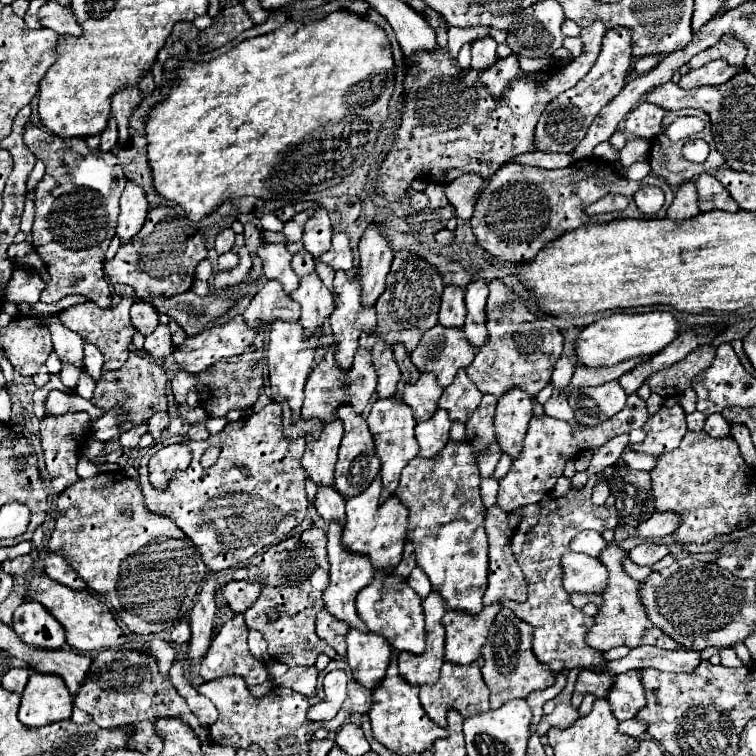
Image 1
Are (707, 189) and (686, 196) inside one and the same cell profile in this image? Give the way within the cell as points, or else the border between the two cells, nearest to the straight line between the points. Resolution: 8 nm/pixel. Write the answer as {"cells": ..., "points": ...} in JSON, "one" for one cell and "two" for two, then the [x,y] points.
{"cells":"two","points":[[695,181],[695,185],[697,186],[698,191],[698,208],[700,209],[701,213]]}

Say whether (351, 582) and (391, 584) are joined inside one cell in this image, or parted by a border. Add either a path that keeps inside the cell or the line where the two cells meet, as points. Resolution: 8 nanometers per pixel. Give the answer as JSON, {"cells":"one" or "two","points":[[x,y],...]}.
{"cells":"two","points":[[369,631],[364,621],[360,620],[355,607],[355,601],[360,590],[363,590],[372,583],[375,571]]}

